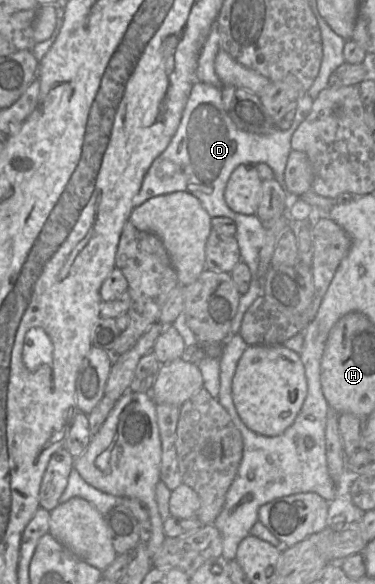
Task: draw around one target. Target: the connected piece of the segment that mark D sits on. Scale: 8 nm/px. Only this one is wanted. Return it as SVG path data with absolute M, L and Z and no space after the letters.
M194 82L188 101L182 113L178 129L167 148L153 161L145 174L140 190L133 199L133 207L138 207L148 199L155 196L183 191L196 197L211 218L228 217L235 222L235 238L239 246L241 261L248 266L251 273L251 283L249 289L244 295L241 295L236 315L232 321L230 335L235 335L239 334L244 314L253 302L261 295L260 279L258 278L257 272L259 265L259 253L265 239L265 229L262 221L255 214L244 215L234 212L228 207L224 198L225 188L232 172L239 165L256 165L258 163L267 164L273 170L275 176L274 179L276 179L276 181L283 187L285 168L288 156L292 150L291 138L296 129L280 130L274 128L272 132L267 134L256 134L240 130L234 124L229 116L229 113L223 107L221 89L222 88L216 88L213 85L204 82Z

